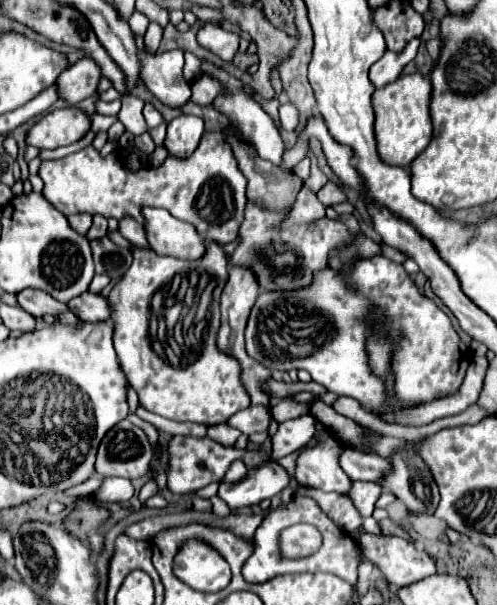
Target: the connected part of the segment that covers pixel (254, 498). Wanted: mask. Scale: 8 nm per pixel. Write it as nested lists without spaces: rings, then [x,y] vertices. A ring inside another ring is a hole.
[[[265,463],[259,469],[251,469],[239,483],[221,483],[217,497],[223,499],[231,511],[241,507],[259,505],[263,499],[271,499],[283,487],[287,487],[289,475],[279,463]]]

